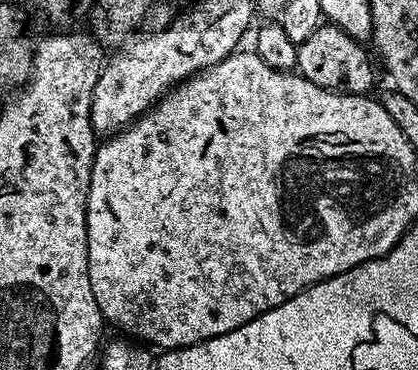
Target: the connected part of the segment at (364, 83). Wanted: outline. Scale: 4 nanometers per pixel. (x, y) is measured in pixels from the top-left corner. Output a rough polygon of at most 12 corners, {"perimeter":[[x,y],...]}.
{"perimeter":[[321,25],[297,44],[297,74],[369,96],[374,67],[359,40]]}

